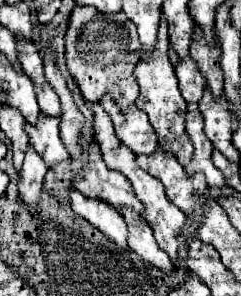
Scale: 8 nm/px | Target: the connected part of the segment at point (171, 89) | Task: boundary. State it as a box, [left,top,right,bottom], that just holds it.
[135,18,193,166]

